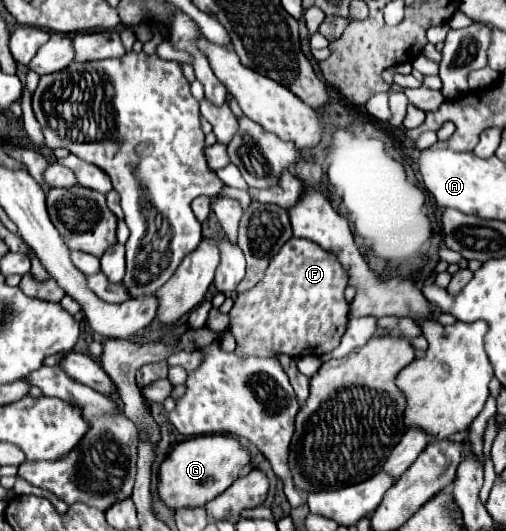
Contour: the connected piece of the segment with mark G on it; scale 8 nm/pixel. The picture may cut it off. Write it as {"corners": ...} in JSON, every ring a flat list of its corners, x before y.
{"corners":[[228,434,196,436,180,442,162,462,158,492,162,502,172,510,182,506,204,506,212,498,220,496,226,488,230,488,248,466,250,466,250,452,234,436]]}

